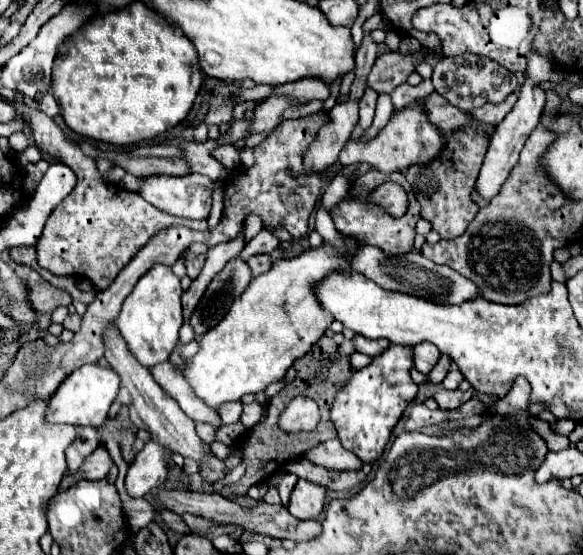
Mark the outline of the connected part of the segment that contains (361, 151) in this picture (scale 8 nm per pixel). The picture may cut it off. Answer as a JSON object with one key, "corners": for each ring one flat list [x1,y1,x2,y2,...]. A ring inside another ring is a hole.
{"corners":[[414,100,408,106,396,110,392,114,392,120,378,132,376,138,372,138,370,142,360,142,360,140,350,140,342,152,340,152,340,164,348,166,348,164,370,164,380,172,406,172,412,164,428,164,432,162,438,154,440,148,444,146,444,136,440,136,440,128,436,128,426,112,424,112,424,102,422,100]]}

